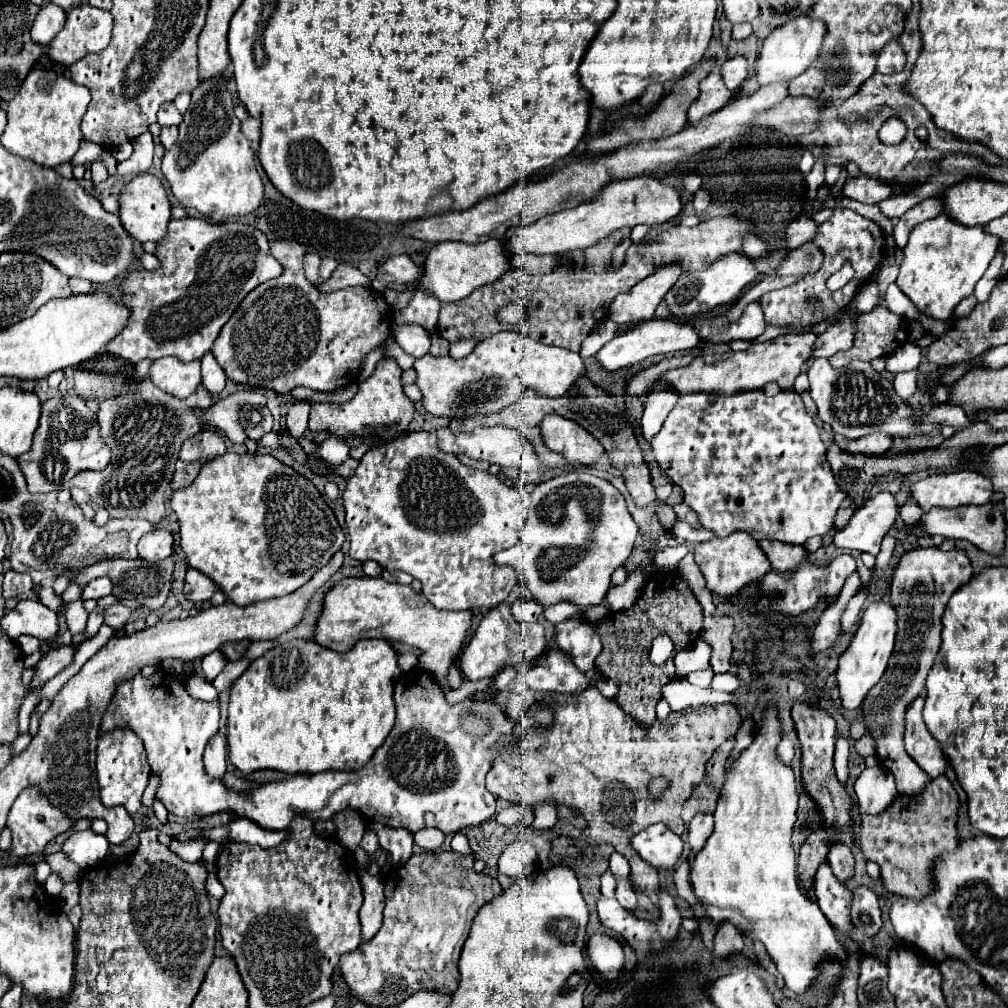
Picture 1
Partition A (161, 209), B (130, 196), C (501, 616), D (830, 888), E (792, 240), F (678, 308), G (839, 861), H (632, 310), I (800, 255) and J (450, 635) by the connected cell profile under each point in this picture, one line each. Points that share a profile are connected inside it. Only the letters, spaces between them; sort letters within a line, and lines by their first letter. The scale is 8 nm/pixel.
A B
C
D
E
F
G
H
I
J

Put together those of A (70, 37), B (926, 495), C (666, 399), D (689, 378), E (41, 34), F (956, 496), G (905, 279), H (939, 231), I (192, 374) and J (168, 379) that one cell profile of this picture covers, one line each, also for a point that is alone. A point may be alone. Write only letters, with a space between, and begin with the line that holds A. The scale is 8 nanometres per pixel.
A
B F
C
D
E
G H
I J

